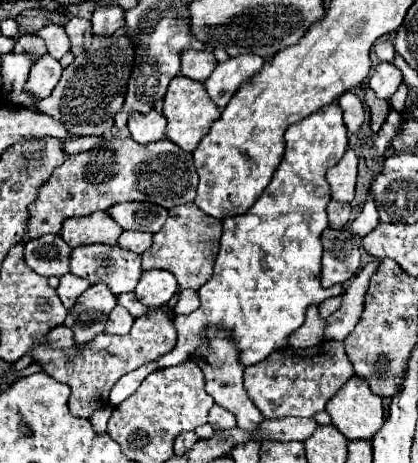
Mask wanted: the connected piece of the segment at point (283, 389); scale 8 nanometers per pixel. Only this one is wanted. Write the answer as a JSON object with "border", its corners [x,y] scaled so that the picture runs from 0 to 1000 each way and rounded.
{"border":[[[773,737],[739,754],[672,754],[586,797],[586,844],[639,905],[749,901],[844,814],[821,737]]]}

